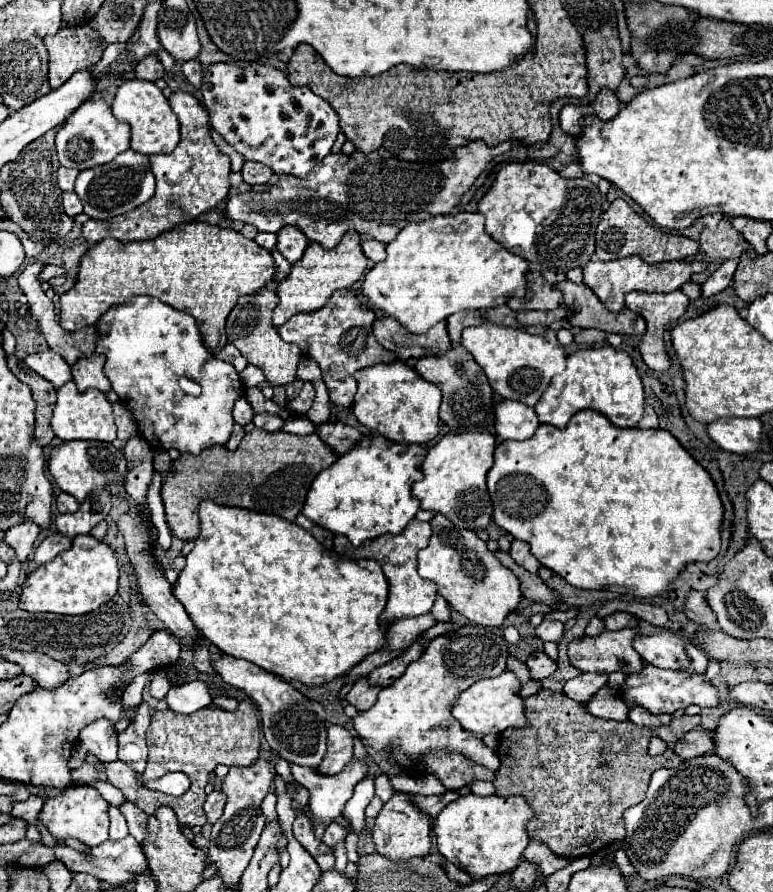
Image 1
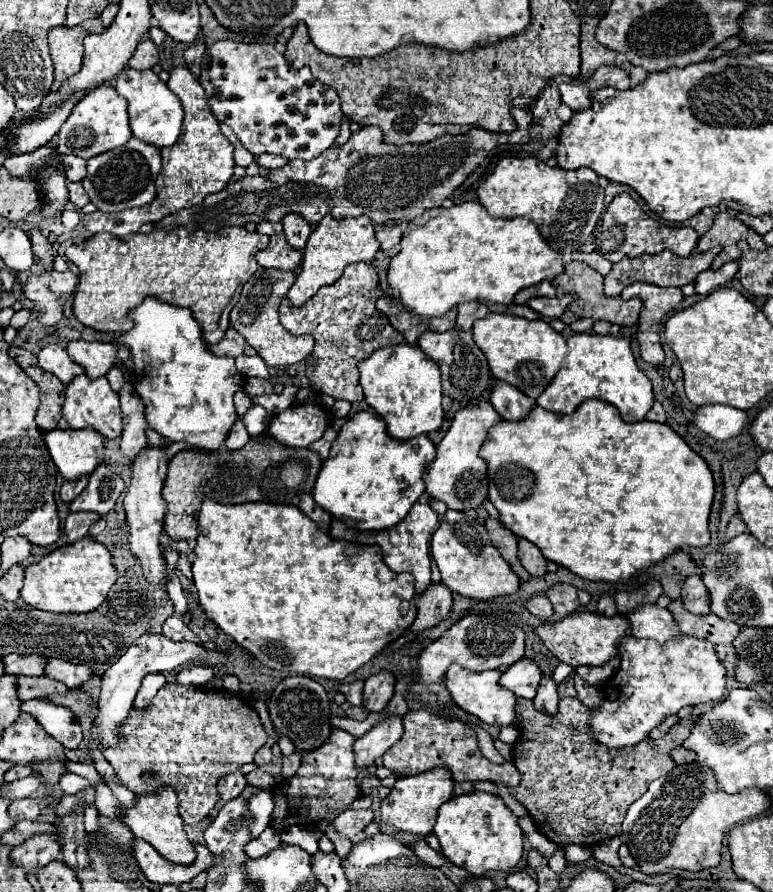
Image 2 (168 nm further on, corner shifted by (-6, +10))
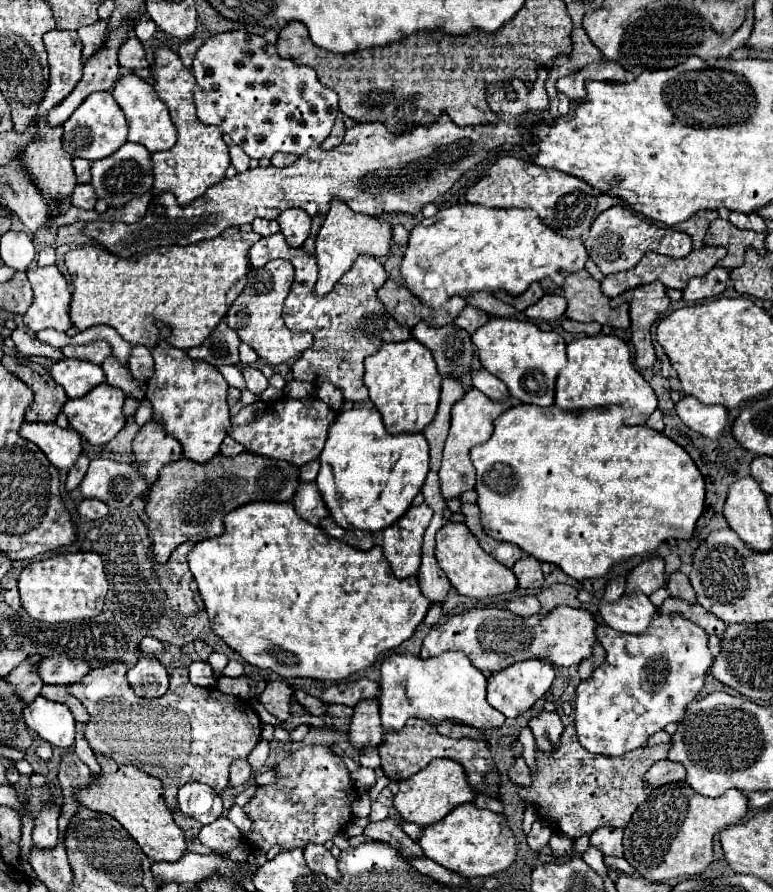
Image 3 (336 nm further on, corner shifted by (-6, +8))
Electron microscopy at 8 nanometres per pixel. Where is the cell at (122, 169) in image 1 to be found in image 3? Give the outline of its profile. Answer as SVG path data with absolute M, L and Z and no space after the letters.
M124 143L116 153L92 163L92 183L90 185L94 187L96 197L106 201L108 207L122 207L134 197L144 195L146 191L152 189L152 183L154 183L152 153L148 153L146 147L138 143Z

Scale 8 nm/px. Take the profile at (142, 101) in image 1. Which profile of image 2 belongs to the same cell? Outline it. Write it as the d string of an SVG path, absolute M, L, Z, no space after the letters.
M126 67L116 79L116 91L126 97L128 113L130 113L130 129L136 139L144 139L146 143L162 149L178 141L184 111L178 97L168 89L164 81L158 79L154 71L136 71Z

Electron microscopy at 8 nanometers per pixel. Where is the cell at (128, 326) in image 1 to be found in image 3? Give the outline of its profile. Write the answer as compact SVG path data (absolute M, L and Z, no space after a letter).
M156 323L160 329L158 343L152 347L154 357L154 375L146 383L146 399L153 407L154 421L164 425L166 435L172 435L182 443L184 455L192 461L206 463L218 451L228 435L230 427L230 407L226 403L228 383L222 373L206 363L190 359L184 349L172 347L166 337L172 333L168 325Z

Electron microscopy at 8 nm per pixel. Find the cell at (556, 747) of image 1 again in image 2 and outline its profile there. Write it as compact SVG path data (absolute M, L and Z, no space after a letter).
M566 697L560 699L560 709L556 717L548 717L548 713L540 713L532 709L532 701L518 701L516 711L522 713L524 721L520 725L520 737L514 743L514 765L520 773L520 785L518 789L512 789L512 795L528 809L530 817L534 819L536 827L540 833L544 833L550 841L556 845L566 845L566 843L576 843L576 845L596 845L604 839L610 839L614 835L620 835L622 821L626 817L628 807L644 795L648 785L656 779L662 777L664 773L672 771L672 759L668 753L678 747L690 733L694 719L682 719L678 721L662 739L658 741L642 741L636 747L626 747L626 749L616 749L608 751L608 759L602 757L606 749L604 745L596 745L592 739L592 733L588 733L588 707L584 707L576 697Z

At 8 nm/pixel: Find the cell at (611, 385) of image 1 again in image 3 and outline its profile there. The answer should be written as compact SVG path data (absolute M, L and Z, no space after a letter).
M599 334L574 339L566 347L568 365L558 373L554 405L564 411L592 409L606 405L620 405L632 411L626 425L646 423L652 411L658 407L656 395L650 383L632 367L628 345L615 335Z

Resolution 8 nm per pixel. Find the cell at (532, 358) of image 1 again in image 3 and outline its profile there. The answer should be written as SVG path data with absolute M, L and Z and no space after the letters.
M492 317L484 323L484 327L476 329L472 343L478 351L482 367L502 379L512 397L538 407L554 403L554 383L560 369L566 365L566 343L558 333L542 331L532 321Z

